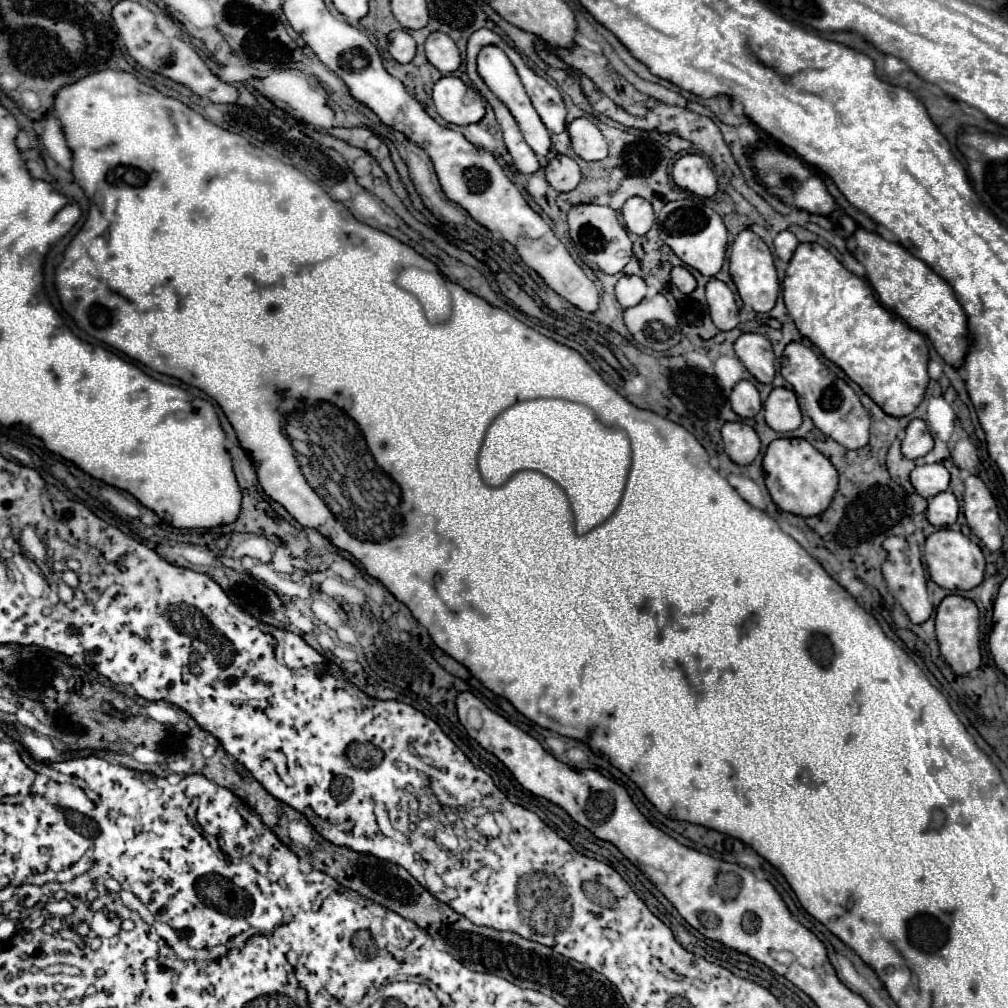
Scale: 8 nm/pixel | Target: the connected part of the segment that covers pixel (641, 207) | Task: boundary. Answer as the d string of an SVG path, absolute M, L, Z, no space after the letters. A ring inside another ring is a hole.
M629 198L623 206L623 218L625 218L625 226L629 232L643 236L649 232L649 228L655 222L655 214L651 204L645 198Z

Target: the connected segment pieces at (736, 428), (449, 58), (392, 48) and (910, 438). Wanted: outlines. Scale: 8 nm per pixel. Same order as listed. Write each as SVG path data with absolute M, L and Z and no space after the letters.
M725 422L725 426L721 428L721 438L727 456L739 466L751 464L753 458L759 454L761 444L755 430L749 424Z
M433 32L427 38L425 54L427 54L427 60L441 74L451 74L461 66L461 56L459 56L459 50L457 50L455 42L443 32Z
M393 30L389 34L389 52L397 62L407 64L415 56L415 40L407 30Z
M911 420L907 426L907 434L903 438L903 456L905 458L921 458L933 450L933 436L927 430L923 420Z

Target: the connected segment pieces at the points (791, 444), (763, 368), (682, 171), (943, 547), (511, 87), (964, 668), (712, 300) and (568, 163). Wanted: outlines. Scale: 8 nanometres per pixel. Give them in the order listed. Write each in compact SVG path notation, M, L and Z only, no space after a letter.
M777 438L769 444L763 456L765 484L773 502L797 516L817 516L825 512L837 492L837 470L819 450L801 438Z
M743 334L735 342L735 354L745 368L763 384L771 384L775 378L775 354L771 342L761 334Z
M685 154L673 166L673 180L687 192L709 198L717 192L717 180L709 162L699 154Z
M941 528L933 532L925 542L925 562L929 576L935 584L947 590L971 590L983 582L985 574L985 556L977 544L973 544L961 532L953 532L951 528Z
M485 46L481 52L479 52L479 58L477 58L477 70L479 70L479 76L483 78L483 82L489 86L489 90L509 108L509 112L513 114L513 118L517 120L519 128L521 128L521 134L525 138L525 142L531 146L531 150L537 154L537 156L547 156L549 154L549 148L551 148L551 132L545 128L545 124L541 122L539 114L535 112L517 72L513 70L513 64L509 62L507 54L497 48L497 46Z
M951 594L943 598L943 602L937 606L935 614L935 626L937 626L937 640L939 650L943 658L949 662L955 674L969 674L975 672L981 664L981 652L979 652L979 612L973 600L967 600L963 596Z
M717 278L709 280L707 304L709 304L711 320L719 330L733 330L739 324L739 308L735 304L735 294L725 282Z
M555 156L553 160L549 160L549 164L545 166L547 172L547 182L557 190L557 192L569 192L573 188L577 188L579 180L581 180L581 172L579 166L573 158L569 156Z

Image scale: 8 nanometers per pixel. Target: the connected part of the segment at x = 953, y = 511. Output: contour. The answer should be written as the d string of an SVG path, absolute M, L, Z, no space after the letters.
M945 490L929 500L927 518L933 526L951 526L957 520L959 502L951 490Z

